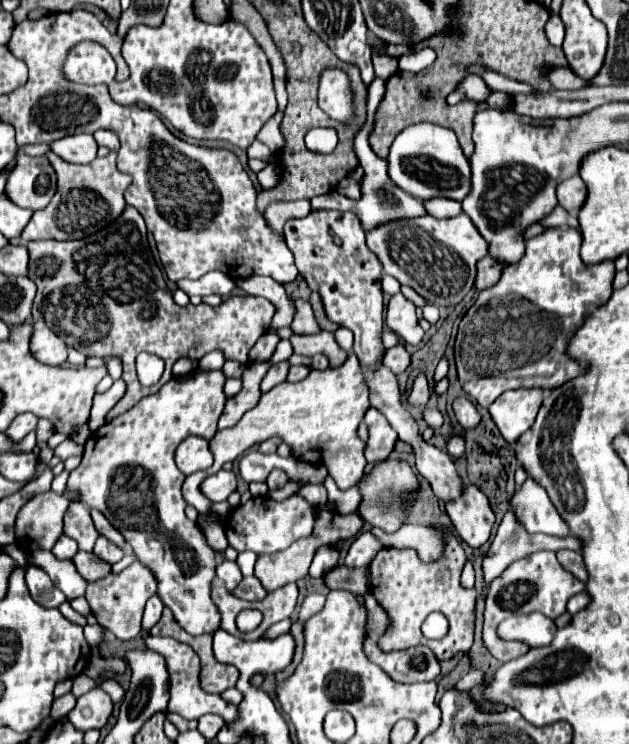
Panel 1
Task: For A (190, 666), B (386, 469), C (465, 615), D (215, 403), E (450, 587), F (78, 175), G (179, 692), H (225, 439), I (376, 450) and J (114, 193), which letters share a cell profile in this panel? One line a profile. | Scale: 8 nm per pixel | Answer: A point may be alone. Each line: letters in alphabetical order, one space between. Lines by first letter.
A G
B
C E
D
F J
H
I

